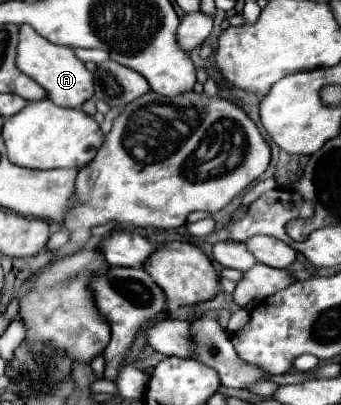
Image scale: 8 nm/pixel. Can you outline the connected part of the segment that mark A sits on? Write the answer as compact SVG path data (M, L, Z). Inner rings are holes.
M31 25L19 27L19 45L17 45L17 67L35 83L47 91L47 99L59 107L81 107L87 99L93 97L93 73L87 71L83 61L75 57L71 47L53 45L43 39Z

